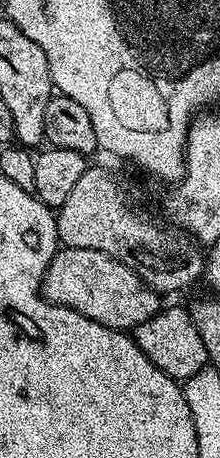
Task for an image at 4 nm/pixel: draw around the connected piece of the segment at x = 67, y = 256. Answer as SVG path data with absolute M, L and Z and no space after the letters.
M60 247L45 270L41 291L51 304L77 310L77 314L85 314L85 318L93 318L93 322L101 322L101 326L116 328L119 332L133 330L145 318L153 318L161 307L160 293L141 282L129 266L117 262L117 258L109 258L109 254L101 254L101 250Z

